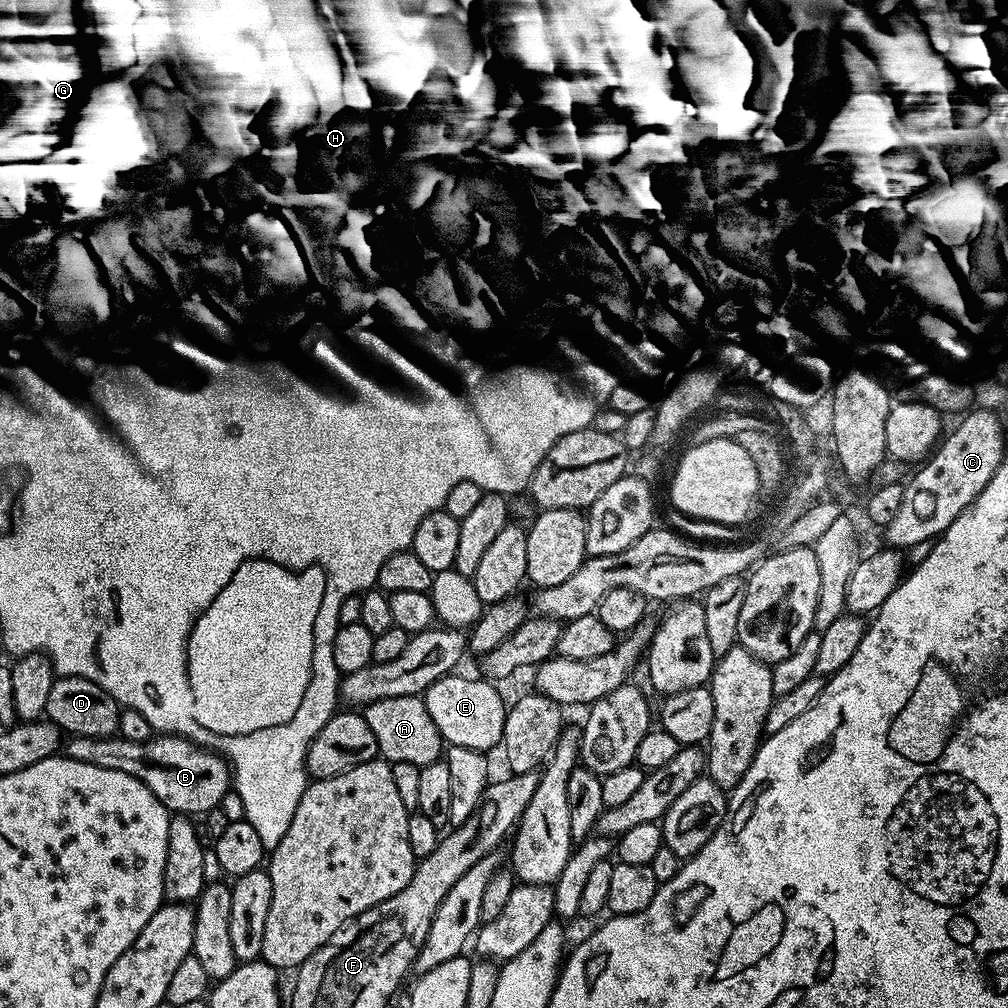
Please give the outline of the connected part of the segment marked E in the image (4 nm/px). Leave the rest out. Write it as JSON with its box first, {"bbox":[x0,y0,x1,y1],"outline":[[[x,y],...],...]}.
{"bbox":[430,678,514,757],"outline":[[[452,678],[447,682],[441,683],[431,693],[430,699],[434,714],[438,718],[438,722],[446,734],[448,743],[453,749],[474,750],[478,754],[491,757],[493,755],[492,752],[498,751],[499,748],[501,751],[507,745],[514,704],[508,701],[508,696],[504,693],[507,691],[499,684],[483,684],[477,680],[467,678],[461,678],[461,680],[456,679]]]}

